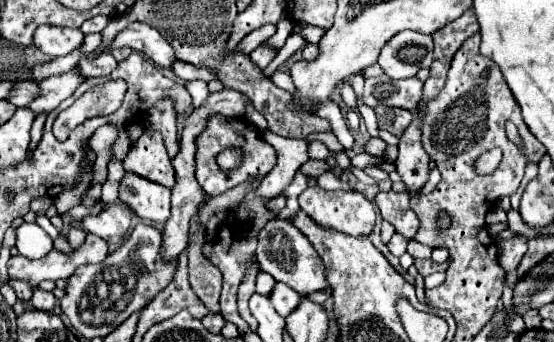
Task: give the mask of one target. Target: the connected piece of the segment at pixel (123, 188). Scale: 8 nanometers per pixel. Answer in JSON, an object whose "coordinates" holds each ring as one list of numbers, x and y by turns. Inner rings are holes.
{"coordinates":[[126,175,120,183,120,201,128,203,138,217,166,223,170,217,170,189,148,183,138,175]]}

